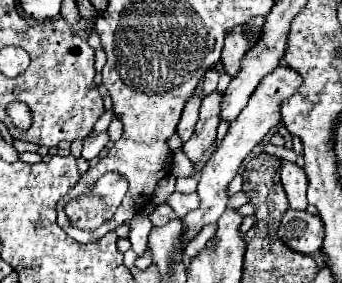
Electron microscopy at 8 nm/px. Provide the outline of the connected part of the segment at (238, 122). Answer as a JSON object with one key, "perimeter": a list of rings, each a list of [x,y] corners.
{"perimeter":[[[279,65],[271,75],[267,75],[259,85],[257,89],[253,91],[253,95],[249,97],[249,103],[247,107],[239,113],[239,117],[231,123],[229,127],[229,133],[225,135],[225,139],[217,145],[217,149],[213,151],[213,155],[209,157],[209,161],[205,163],[205,167],[199,171],[199,185],[197,185],[197,195],[201,199],[201,205],[199,209],[187,213],[181,221],[185,225],[183,229],[183,235],[181,235],[181,243],[177,247],[175,253],[183,255],[185,251],[185,245],[187,241],[191,241],[195,235],[199,235],[199,231],[209,225],[209,223],[217,223],[217,219],[223,215],[223,211],[227,209],[227,201],[229,201],[229,195],[227,195],[227,189],[229,189],[229,183],[233,181],[233,177],[237,175],[243,159],[253,151],[255,145],[259,145],[263,141],[263,137],[275,127],[279,125],[281,121],[281,105],[287,97],[291,97],[301,85],[301,79],[295,71],[291,71],[287,65]]]}

